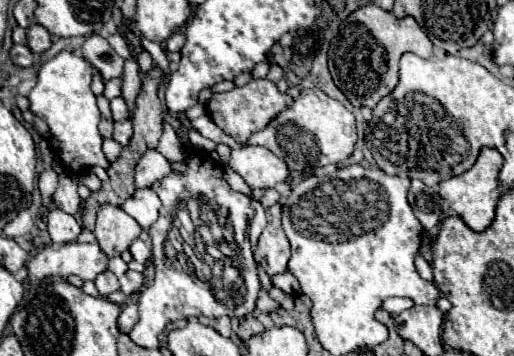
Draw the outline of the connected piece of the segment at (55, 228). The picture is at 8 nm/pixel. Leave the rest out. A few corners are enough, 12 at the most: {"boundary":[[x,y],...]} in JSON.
{"boundary":[[60,208],[48,210],[46,224],[54,244],[80,236],[78,220]]}

